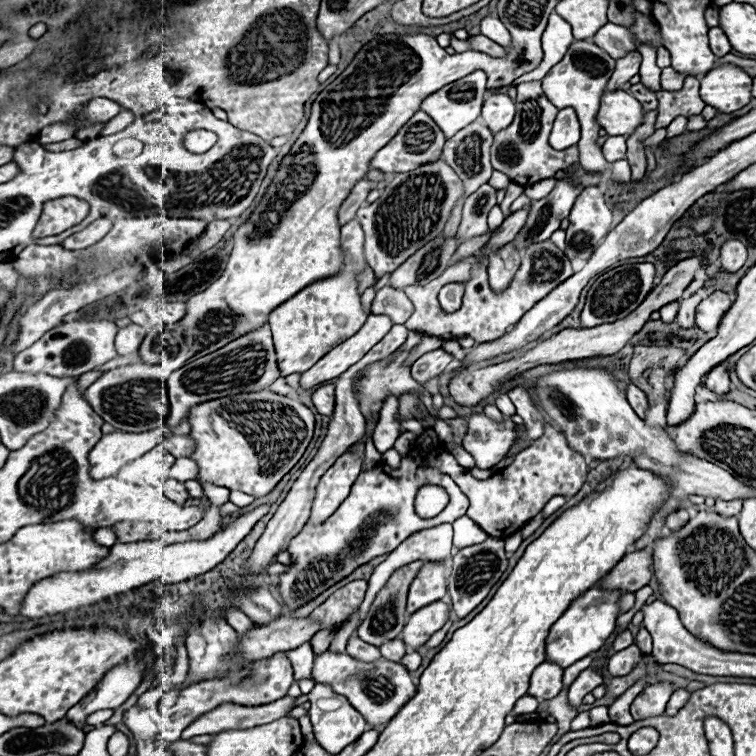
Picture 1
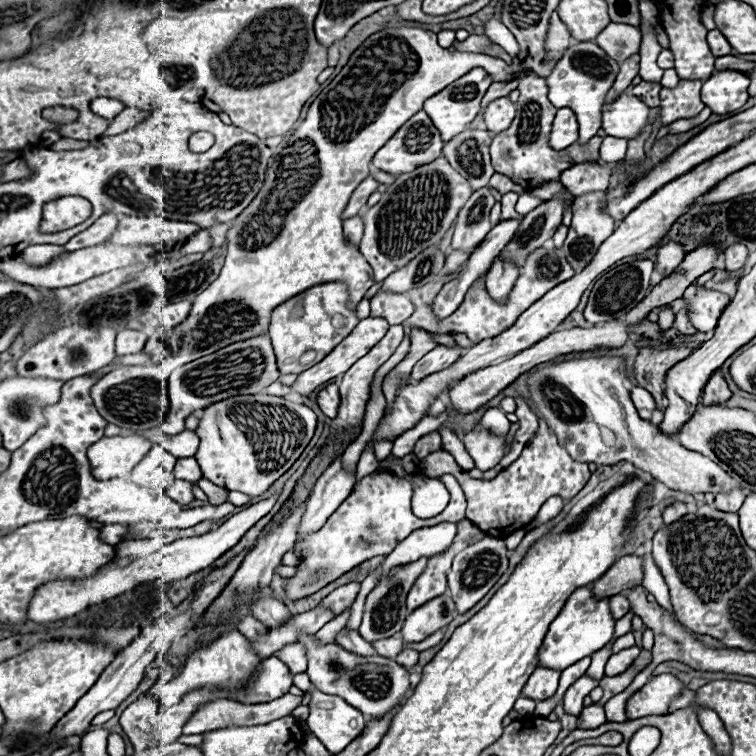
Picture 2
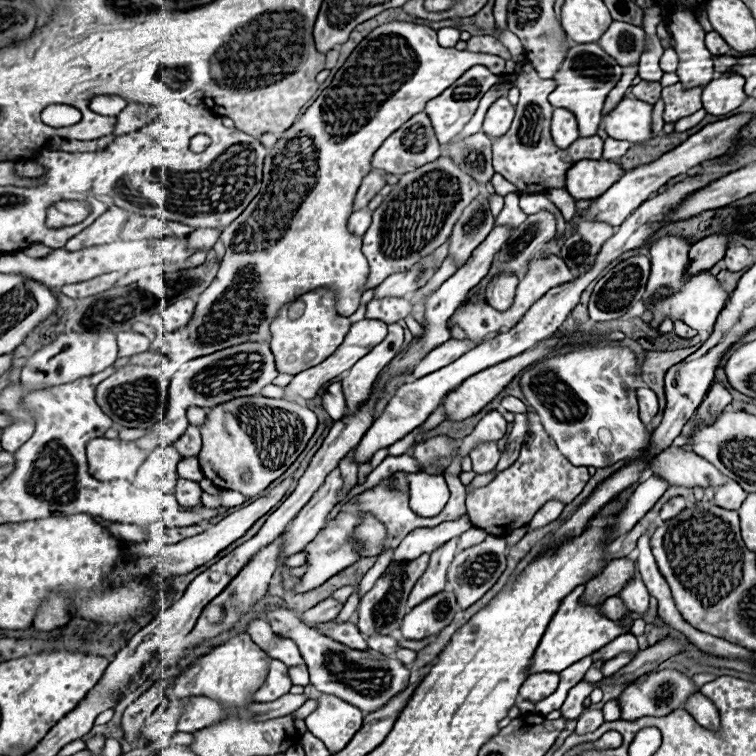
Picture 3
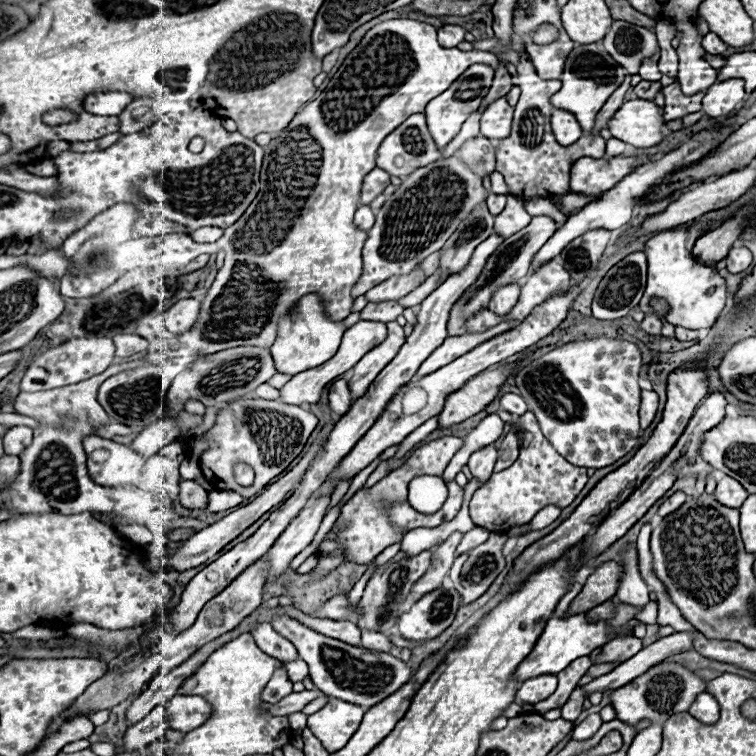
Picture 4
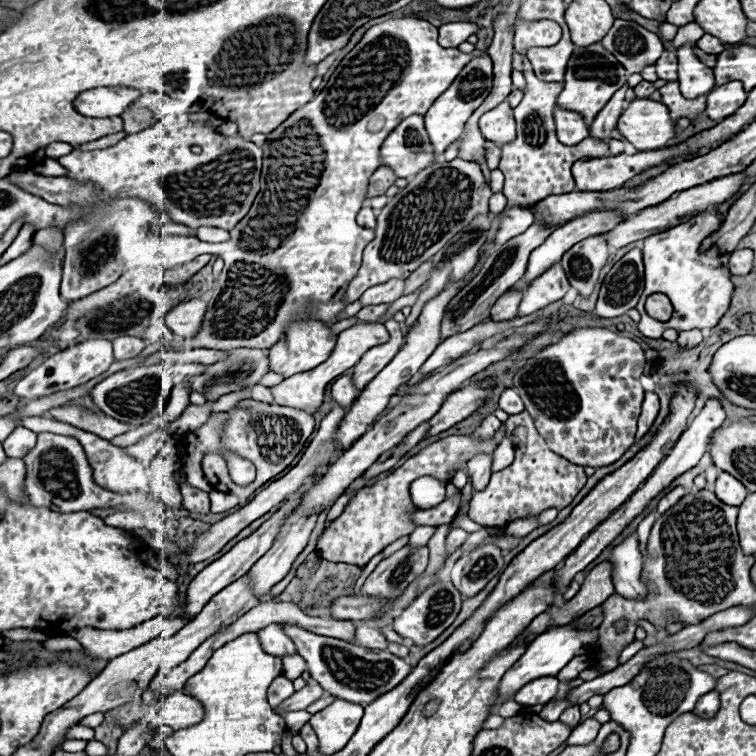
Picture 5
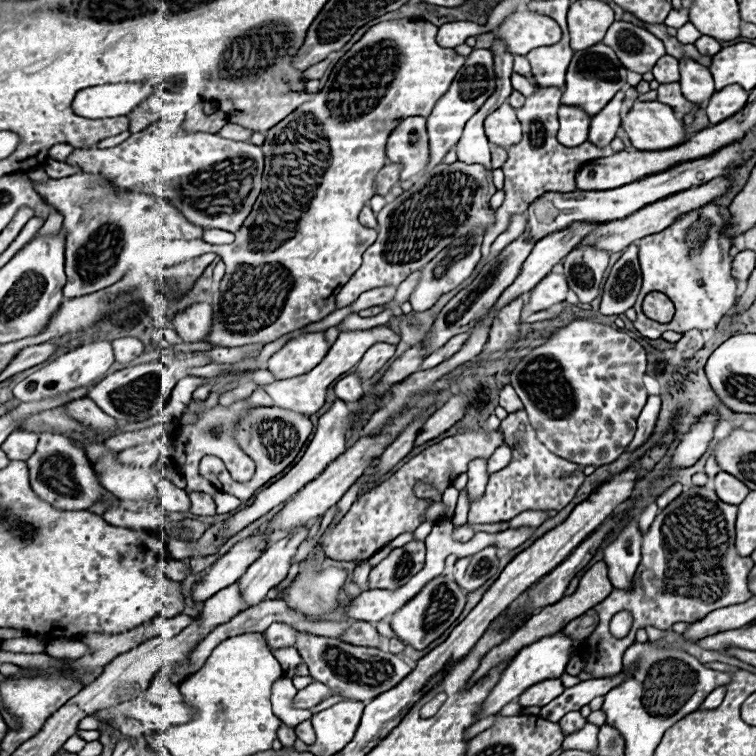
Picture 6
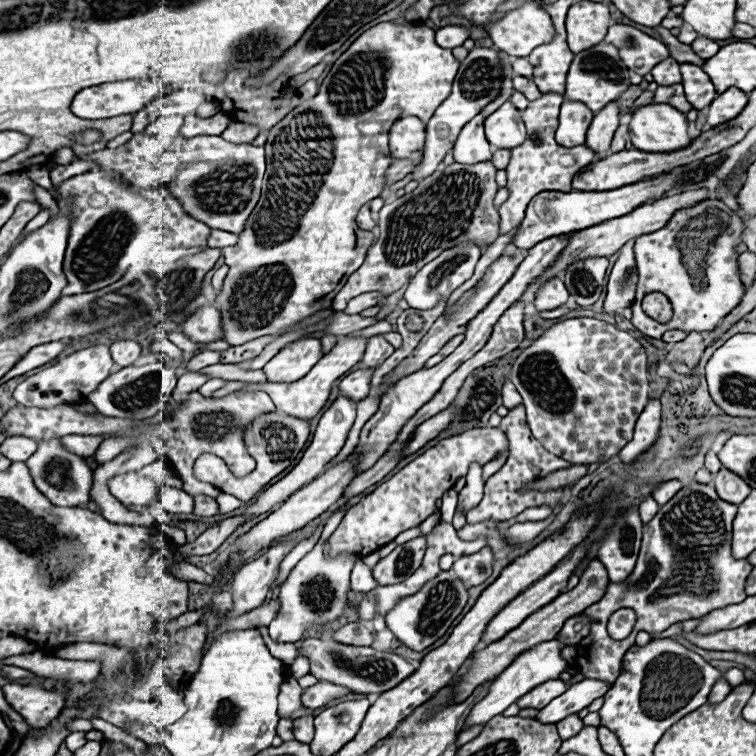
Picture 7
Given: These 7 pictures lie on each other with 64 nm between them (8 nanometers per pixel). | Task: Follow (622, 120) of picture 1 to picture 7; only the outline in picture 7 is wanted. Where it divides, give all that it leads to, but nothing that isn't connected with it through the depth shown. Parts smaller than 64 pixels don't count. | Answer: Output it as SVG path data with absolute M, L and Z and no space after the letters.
M670 104L638 106L632 112L628 130L634 148L642 152L674 152L692 142L686 116Z

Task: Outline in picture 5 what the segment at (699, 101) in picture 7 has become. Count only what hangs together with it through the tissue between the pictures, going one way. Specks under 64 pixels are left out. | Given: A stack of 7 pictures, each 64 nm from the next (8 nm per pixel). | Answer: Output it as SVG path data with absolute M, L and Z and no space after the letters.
M688 42L678 48L678 82L686 98L698 98L716 86L714 70L698 60L694 46L694 42Z

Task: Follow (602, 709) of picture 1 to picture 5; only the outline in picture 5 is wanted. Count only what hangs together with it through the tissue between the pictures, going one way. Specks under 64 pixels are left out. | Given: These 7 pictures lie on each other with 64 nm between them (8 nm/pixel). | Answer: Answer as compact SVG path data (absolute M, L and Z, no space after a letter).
M588 718L588 720L584 720L582 724L578 724L578 726L572 730L572 734L570 734L570 738L566 740L566 744L568 744L568 746L590 744L590 742L596 738L598 728L600 728L600 722L598 722L596 718Z

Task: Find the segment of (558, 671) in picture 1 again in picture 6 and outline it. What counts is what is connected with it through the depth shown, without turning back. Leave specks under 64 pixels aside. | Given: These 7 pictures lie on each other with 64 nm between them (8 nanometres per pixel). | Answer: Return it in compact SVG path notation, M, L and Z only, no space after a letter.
M550 678L550 680L542 680L536 682L534 686L526 688L518 702L520 706L546 706L546 702L554 700L558 694L562 694L562 682L558 678Z

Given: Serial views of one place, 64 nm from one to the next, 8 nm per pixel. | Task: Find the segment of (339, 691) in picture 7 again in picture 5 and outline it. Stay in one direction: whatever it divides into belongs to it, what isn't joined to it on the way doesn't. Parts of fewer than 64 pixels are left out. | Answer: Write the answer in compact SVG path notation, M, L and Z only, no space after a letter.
M312 682L312 684L304 686L302 690L294 692L290 698L286 698L280 706L276 706L276 708L274 708L274 712L276 712L276 714L282 714L282 712L304 710L304 708L308 708L314 700L318 700L322 694L324 694L324 690L322 690L316 682Z

